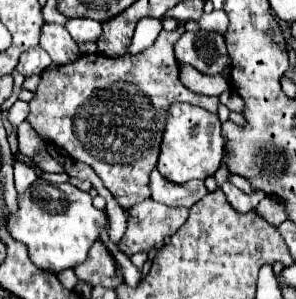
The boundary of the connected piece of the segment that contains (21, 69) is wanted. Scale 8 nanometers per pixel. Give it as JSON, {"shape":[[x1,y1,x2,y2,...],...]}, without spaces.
{"shape":[[35,46,35,48,29,48,21,56,21,60,17,64,17,72,23,76,33,76,33,74,41,74,49,64,51,64,49,54,45,54,45,50,41,46]]}

